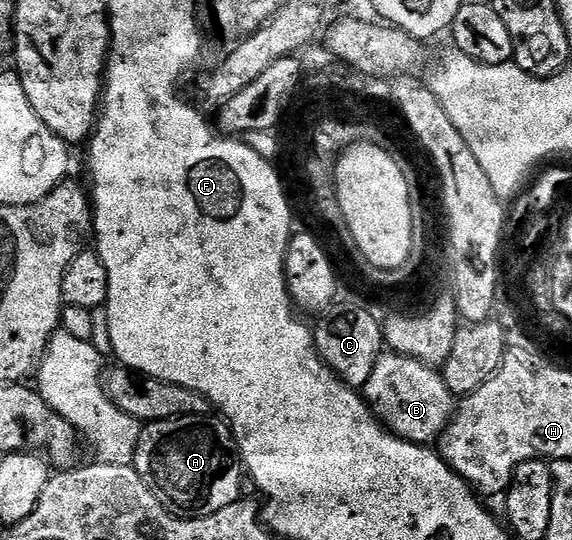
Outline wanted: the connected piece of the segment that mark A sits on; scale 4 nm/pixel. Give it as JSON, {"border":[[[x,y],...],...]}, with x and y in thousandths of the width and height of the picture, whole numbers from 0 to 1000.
{"border":[[[378,769],[257,781],[245,796],[234,859],[255,902],[269,909],[276,931],[283,931],[283,939],[295,943],[306,957],[374,954],[374,946],[388,946],[388,939],[402,939],[402,931],[421,926],[423,920],[418,894],[428,878],[423,874],[413,815],[406,809],[406,794],[397,780]]]}

